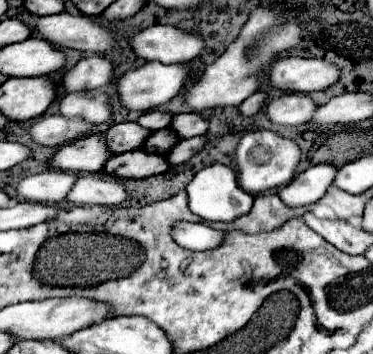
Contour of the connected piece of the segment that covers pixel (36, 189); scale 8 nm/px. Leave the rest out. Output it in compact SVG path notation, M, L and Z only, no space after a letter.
M50 168L46 172L38 172L20 180L20 184L16 186L16 194L28 202L60 204L70 192L70 186L76 182L76 178L78 176L72 172L58 172Z

